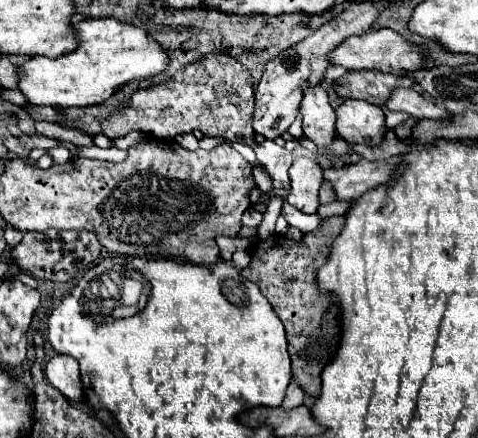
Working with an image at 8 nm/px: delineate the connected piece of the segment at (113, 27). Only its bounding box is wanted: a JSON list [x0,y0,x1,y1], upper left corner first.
[18,18,168,108]

